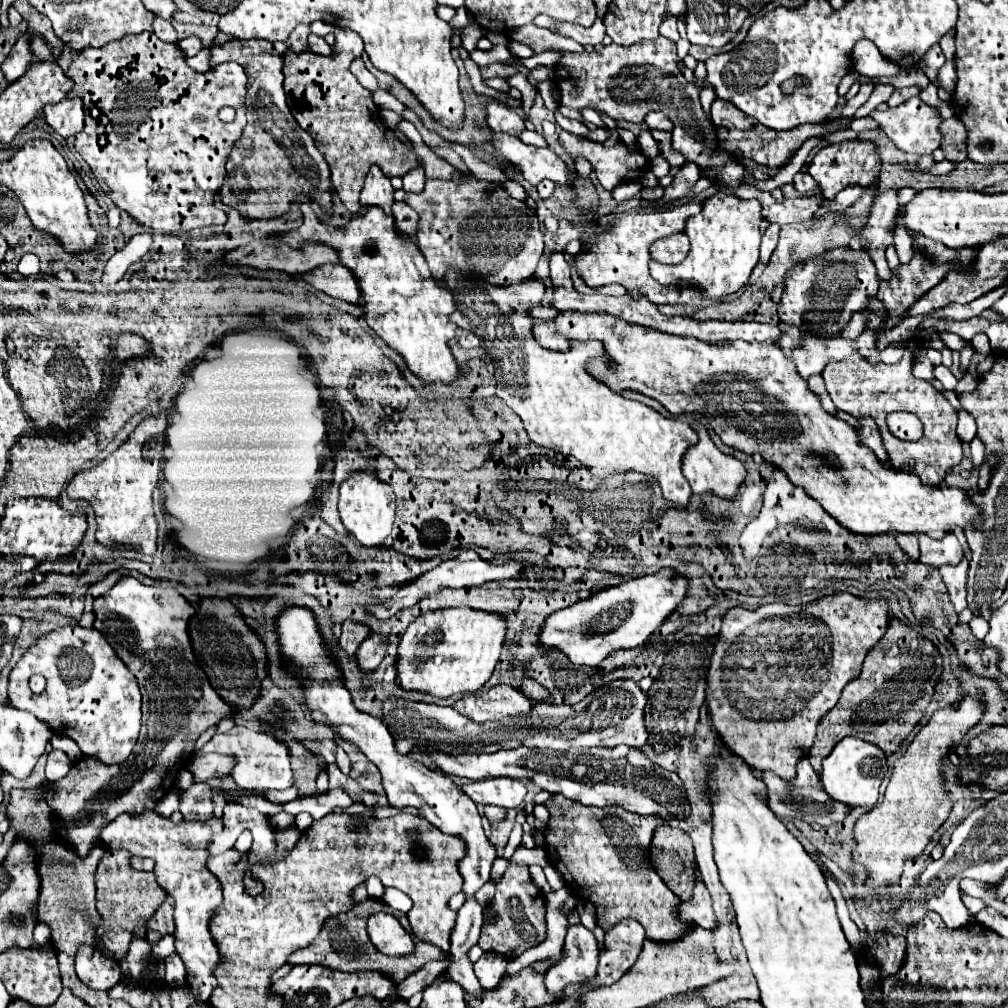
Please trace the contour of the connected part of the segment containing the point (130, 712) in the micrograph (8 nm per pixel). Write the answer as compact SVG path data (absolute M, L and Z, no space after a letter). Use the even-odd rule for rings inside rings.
M64 626L60 630L54 630L50 636L38 640L16 664L16 668L10 674L10 684L8 684L8 700L16 710L26 710L34 714L40 722L46 722L54 734L68 736L72 738L84 756L102 760L102 764L122 764L140 732L140 688L136 682L136 676L120 662L112 646L106 642L106 638L94 630L94 628L82 628L82 626ZM32 674L42 674L48 684L42 694L34 694L28 688L28 678Z

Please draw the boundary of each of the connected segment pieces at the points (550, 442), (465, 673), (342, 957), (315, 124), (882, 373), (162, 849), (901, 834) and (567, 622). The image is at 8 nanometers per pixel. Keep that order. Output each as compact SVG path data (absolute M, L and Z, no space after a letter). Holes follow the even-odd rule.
M456 276L456 280L450 282L450 288L454 290L454 300L456 300L456 312L452 314L452 320L460 328L470 330L482 338L482 348L486 350L486 354L494 364L496 396L500 396L522 418L530 442L534 442L536 446L550 448L556 454L572 456L582 466L586 460L586 468L592 472L592 476L600 480L612 474L622 474L622 472L648 474L656 478L666 500L678 506L686 506L690 502L692 490L682 474L682 456L690 446L698 442L698 434L688 424L678 422L676 418L664 418L662 414L654 412L652 408L640 402L626 400L620 394L612 392L606 384L592 378L586 372L586 362L588 358L604 356L604 348L600 342L570 342L568 352L554 352L554 350L542 348L532 336L532 326L536 324L536 320L526 314L528 308L540 304L544 296L542 282L530 278L524 284L514 284L508 288L490 286L490 290L484 290L484 288L456 290L456 284L468 286L470 280Z
M450 608L422 614L408 626L398 644L396 680L402 690L424 692L436 698L478 692L494 672L504 638L506 626L504 618L498 614L472 608Z
M364 900L360 904L356 904L350 912L346 914L338 914L336 918L328 918L318 934L318 938L302 948L296 950L290 958L288 964L296 966L296 964L318 964L318 966L326 966L332 970L342 970L342 972L362 972L362 970L382 970L382 974L386 974L394 984L400 984L404 978L408 978L410 974L418 972L426 962L430 960L444 960L444 952L438 950L434 944L422 942L418 940L418 952L410 954L410 956L400 956L400 958L392 958L392 956L384 956L376 950L376 946L370 942L368 932L366 932L366 922L368 918L382 910L384 904L378 900Z
M335 27L334 35L336 43L330 56L316 56L308 50L300 54L284 54L284 92L298 126L312 136L330 166L334 192L350 214L358 214L358 198L370 166L380 166L382 172L392 178L420 168L422 162L412 146L406 146L394 130L380 124L380 110L372 102L370 90L360 86L356 76L350 72L350 62L364 51L363 40L348 28Z
M904 350L904 358L898 364L872 366L866 362L866 358L862 358L858 352L854 352L850 358L846 358L842 362L830 362L824 368L822 376L826 380L828 394L834 400L834 406L838 410L848 412L852 416L874 418L874 422L878 424L878 430L882 434L882 442L886 446L888 462L892 468L916 474L922 480L922 484L926 484L926 486L940 486L942 480L946 478L946 472L952 466L958 466L964 458L962 440L956 434L958 416L956 416L956 410L952 408L952 404L948 404L948 400L942 398L942 394L936 388L932 388L928 382L916 380L912 376L912 360L914 360L914 352ZM896 410L912 412L920 418L920 422L924 424L924 436L918 442L904 442L904 440L894 438L888 432L886 416Z
M144 812L140 816L124 814L122 820L110 822L102 830L102 840L110 850L128 850L136 856L148 856L154 860L154 874L158 884L176 900L174 922L176 922L176 952L186 964L190 974L192 994L198 1002L206 1002L216 986L214 968L220 962L218 946L210 936L208 922L212 914L222 904L222 888L218 878L206 868L208 860L208 840L212 834L222 832L222 820L212 818L208 822L180 822L174 824L170 818L162 818L154 812Z
M966 698L956 708L950 706L938 710L930 722L920 728L904 756L896 760L882 804L872 808L872 814L863 814L856 824L856 850L852 858L854 862L870 868L870 888L880 890L896 884L906 858L922 852L922 848L948 818L952 800L944 792L944 780L938 774L938 768L942 758L948 758L948 750L962 740L962 736L980 720L982 714L984 708L978 698Z
M664 568L656 574L632 578L618 586L594 592L588 598L550 614L538 632L538 646L542 652L564 652L572 664L596 668L616 650L642 646L648 636L666 622L676 604L684 600L686 588L688 580L674 576L674 570Z

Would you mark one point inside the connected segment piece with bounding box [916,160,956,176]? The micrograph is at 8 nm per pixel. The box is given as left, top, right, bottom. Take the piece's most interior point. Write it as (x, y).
(944, 167)

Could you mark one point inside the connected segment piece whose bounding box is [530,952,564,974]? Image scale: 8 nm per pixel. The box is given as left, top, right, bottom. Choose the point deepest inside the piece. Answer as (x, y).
(540, 966)

